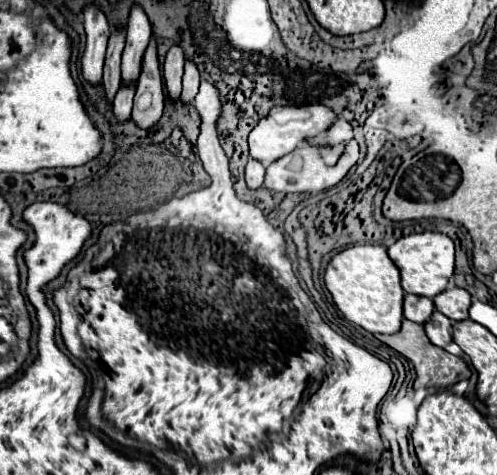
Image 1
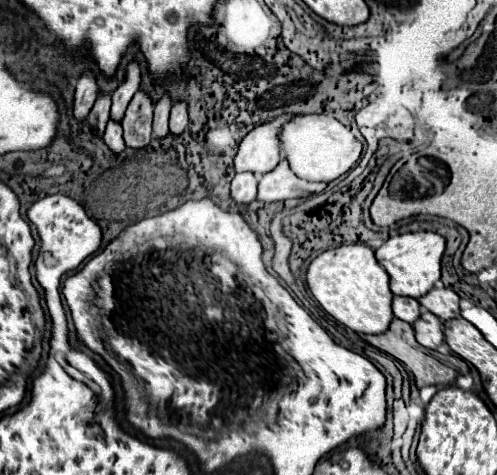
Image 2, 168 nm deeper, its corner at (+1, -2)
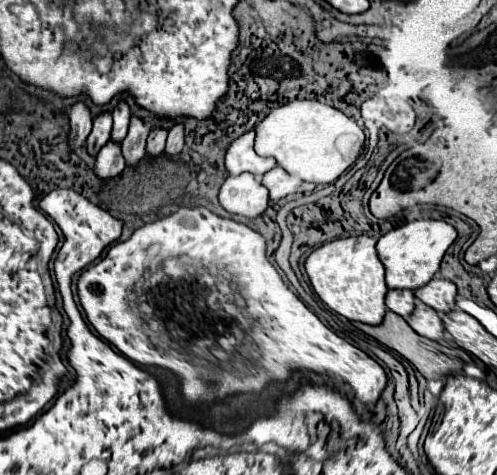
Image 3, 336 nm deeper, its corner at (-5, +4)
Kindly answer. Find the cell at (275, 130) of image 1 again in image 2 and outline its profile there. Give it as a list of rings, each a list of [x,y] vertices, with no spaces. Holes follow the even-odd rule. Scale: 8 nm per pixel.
[[[280,116],[280,120],[272,120],[268,124],[262,124],[248,132],[234,156],[234,170],[236,172],[252,172],[252,174],[266,174],[278,164],[278,152],[280,152],[280,124],[284,120],[290,120],[292,116]]]

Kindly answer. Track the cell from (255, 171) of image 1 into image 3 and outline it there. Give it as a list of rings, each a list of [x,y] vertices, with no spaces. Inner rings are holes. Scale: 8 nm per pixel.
[[[250,172],[228,176],[220,188],[220,204],[232,214],[256,218],[268,206],[268,190]]]

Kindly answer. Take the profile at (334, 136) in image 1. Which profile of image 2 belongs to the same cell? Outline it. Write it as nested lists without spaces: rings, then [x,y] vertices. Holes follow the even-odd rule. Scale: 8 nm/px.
[[[298,114],[280,128],[280,146],[290,170],[308,182],[332,182],[346,174],[362,154],[362,142],[336,118],[326,114]]]

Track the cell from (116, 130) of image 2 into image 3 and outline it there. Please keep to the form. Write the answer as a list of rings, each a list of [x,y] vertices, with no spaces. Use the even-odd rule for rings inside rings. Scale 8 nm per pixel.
[[[108,142],[96,156],[96,174],[100,178],[112,178],[118,176],[126,166],[126,160],[122,158],[122,146],[120,142]]]

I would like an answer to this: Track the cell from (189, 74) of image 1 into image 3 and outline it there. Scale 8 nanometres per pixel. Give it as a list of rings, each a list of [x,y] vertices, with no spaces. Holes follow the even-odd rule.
[[[174,124],[170,128],[170,134],[168,134],[168,142],[166,142],[166,154],[180,154],[184,148],[184,124]]]

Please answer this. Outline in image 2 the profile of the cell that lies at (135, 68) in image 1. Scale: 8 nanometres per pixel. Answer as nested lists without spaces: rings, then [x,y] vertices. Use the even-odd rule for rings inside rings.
[[[130,62],[126,68],[126,78],[124,82],[116,88],[116,92],[112,94],[112,110],[110,110],[110,120],[120,122],[124,116],[124,110],[128,106],[128,102],[132,100],[132,96],[136,94],[140,86],[140,68],[136,62]]]

